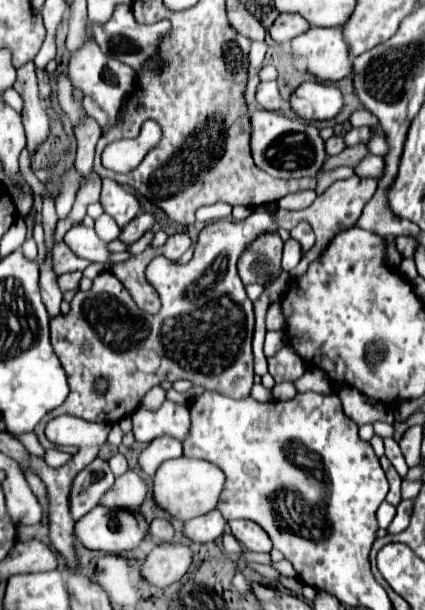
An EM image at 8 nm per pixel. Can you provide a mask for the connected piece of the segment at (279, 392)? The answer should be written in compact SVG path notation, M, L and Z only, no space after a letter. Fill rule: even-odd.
M283 382L275 384L272 389L272 396L276 401L286 401L292 399L297 394L294 383Z

